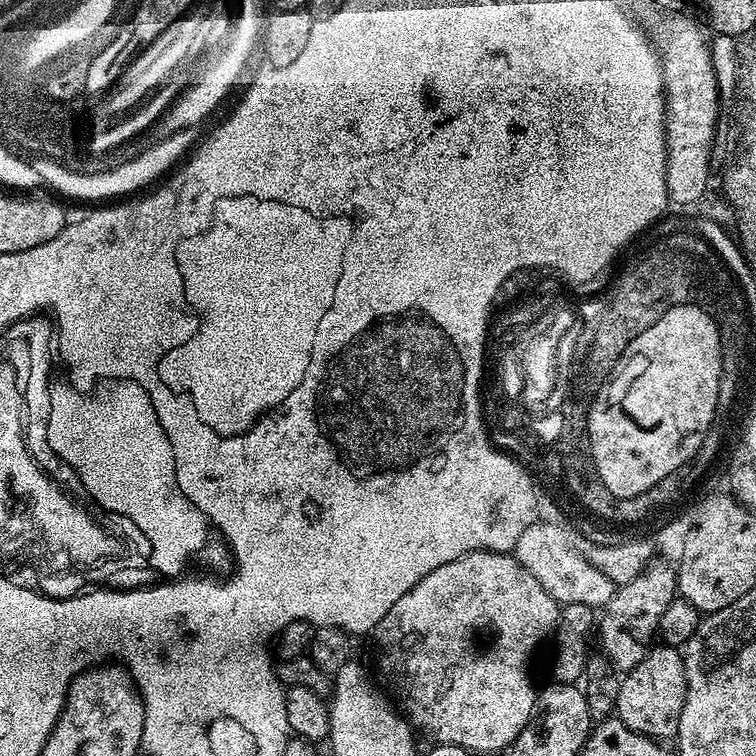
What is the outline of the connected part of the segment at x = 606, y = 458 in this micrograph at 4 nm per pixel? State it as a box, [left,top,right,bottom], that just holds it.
[586,304,724,499]

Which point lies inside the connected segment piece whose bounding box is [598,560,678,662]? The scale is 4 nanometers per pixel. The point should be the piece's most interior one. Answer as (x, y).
(637, 607)

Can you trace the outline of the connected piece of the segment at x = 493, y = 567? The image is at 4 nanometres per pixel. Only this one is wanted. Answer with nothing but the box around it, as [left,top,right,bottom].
[374,550,557,754]

